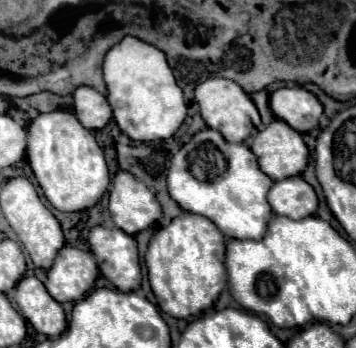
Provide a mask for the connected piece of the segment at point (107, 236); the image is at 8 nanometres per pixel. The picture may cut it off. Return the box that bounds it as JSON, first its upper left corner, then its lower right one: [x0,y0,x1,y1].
[88,227,140,291]

